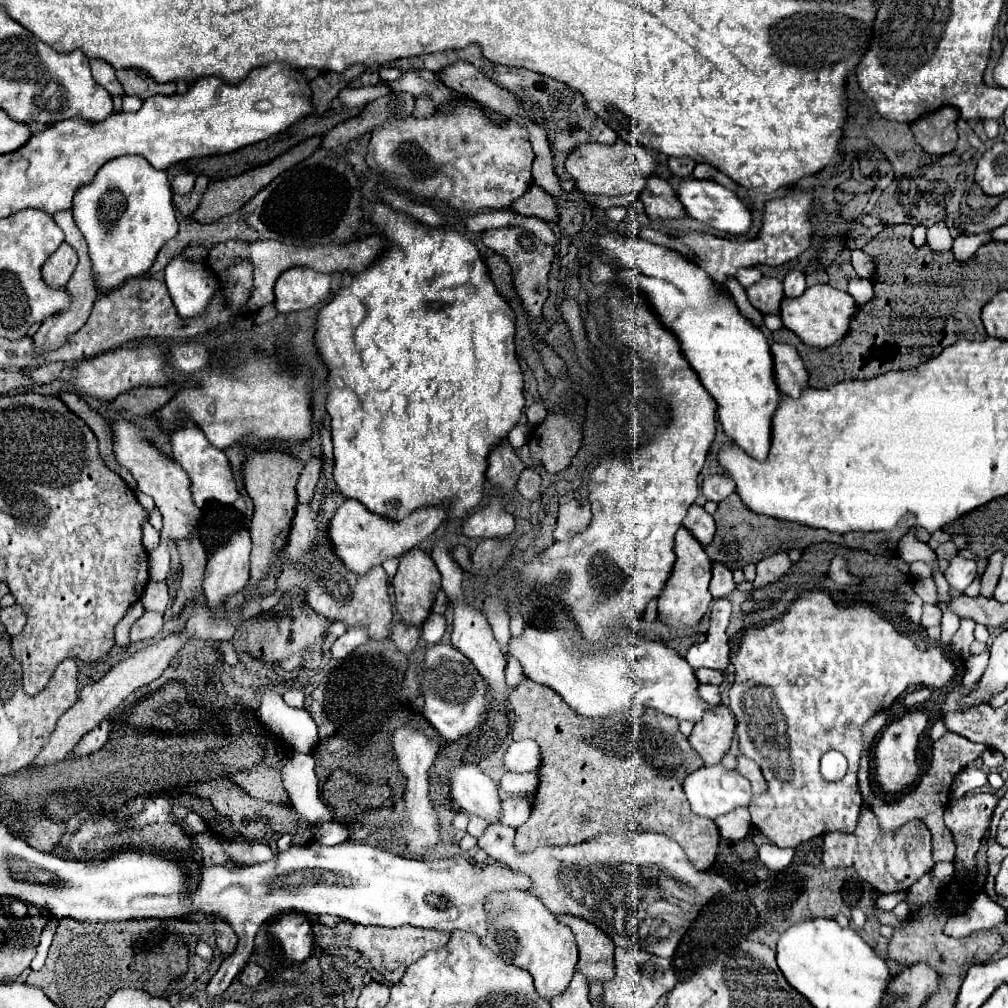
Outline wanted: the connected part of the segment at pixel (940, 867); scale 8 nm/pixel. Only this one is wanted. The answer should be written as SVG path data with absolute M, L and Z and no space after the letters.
M940 862L933 868L933 875L941 882L941 884L949 884L954 878L954 864L948 862Z

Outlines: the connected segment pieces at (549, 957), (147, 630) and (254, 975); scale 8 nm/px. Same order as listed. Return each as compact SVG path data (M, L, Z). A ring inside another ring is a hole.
M507 890L491 892L487 896L487 934L483 944L499 954L505 962L515 964L527 970L533 980L539 996L553 998L567 988L577 966L577 944L571 936L571 930L555 920L555 914L531 892Z
M143 612L143 616L131 626L131 642L141 642L141 640L151 640L153 636L159 634L163 628L163 614L159 612Z
M251 962L239 974L239 982L245 986L257 986L263 978L265 978L265 970L257 964L251 964Z

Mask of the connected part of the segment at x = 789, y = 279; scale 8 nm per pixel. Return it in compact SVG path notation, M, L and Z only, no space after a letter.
M795 268L795 270L789 270L785 280L783 280L783 288L785 288L785 296L787 298L795 298L795 296L801 296L803 290L807 288L805 286L805 274L803 270Z

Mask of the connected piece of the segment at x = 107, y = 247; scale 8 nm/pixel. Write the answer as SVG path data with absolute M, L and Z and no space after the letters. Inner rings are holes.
M121 156L121 158L111 160L99 168L91 184L79 188L73 200L73 216L89 244L95 284L101 290L117 288L127 278L147 274L161 246L177 234L177 220L175 220L171 196L173 194L171 194L171 186L167 180L167 172L155 170L143 156Z

